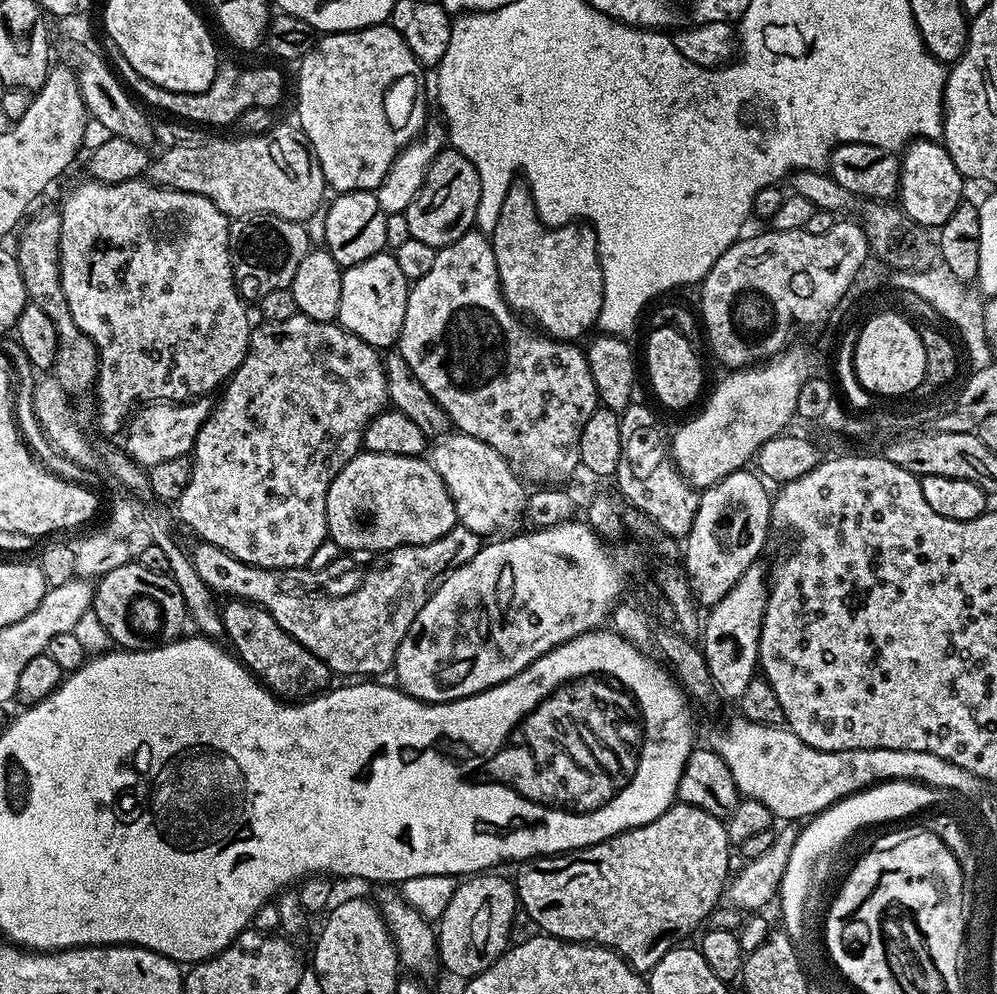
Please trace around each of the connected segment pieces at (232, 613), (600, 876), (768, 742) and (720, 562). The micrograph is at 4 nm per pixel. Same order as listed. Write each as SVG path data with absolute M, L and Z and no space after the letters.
M229 599L225 604L220 616L224 623L224 636L231 651L275 696L307 698L323 693L333 683L331 680L334 680L334 673L328 669L326 662L310 654L310 650L306 650L302 642L286 634L286 630L282 630L278 622L274 622L267 610L250 604L247 600Z
M676 802L658 818L654 818L654 822L619 832L617 836L612 837L611 840L603 840L601 844L591 844L589 848L578 848L574 852L523 861L519 865L520 873L514 876L518 904L526 914L530 914L530 918L534 918L534 922L538 922L541 933L557 936L560 940L570 940L574 944L598 944L601 948L613 949L634 971L647 974L671 948L677 947L683 941L680 940L683 936L690 935L699 924L703 925L712 913L721 907L722 897L725 895L726 885L730 879L728 851L730 851L728 829L721 817L710 814L698 806Z
M733 714L725 724L720 724L708 736L707 743L713 752L716 752L722 758L722 762L726 762L726 766L730 766L730 774L734 774L734 782L738 786L741 797L749 800L757 800L762 802L764 806L771 810L773 817L780 822L796 822L792 820L803 821L805 818L811 818L824 812L830 805L837 804L840 800L852 796L856 792L863 792L865 788L870 788L878 784L885 783L890 780L911 780L918 784L926 784L930 788L939 788L945 793L948 792L972 792L978 785L978 778L974 774L970 774L966 770L962 770L962 766L954 766L954 762L950 762L946 758L938 758L938 754L930 754L922 750L890 750L889 748L863 748L862 750L842 750L841 752L823 752L814 746L806 746L806 742L802 742L802 738L798 738L798 734L794 734L792 729L787 726L778 724L756 724L752 720L746 719L739 714Z
M752 470L731 472L713 488L705 488L700 492L698 514L682 548L682 564L687 571L692 592L701 605L711 606L718 603L736 585L736 580L742 578L746 569L761 559L760 551L768 540L768 519L772 516L772 504L768 501L767 490L764 489L765 481L755 471L748 471Z

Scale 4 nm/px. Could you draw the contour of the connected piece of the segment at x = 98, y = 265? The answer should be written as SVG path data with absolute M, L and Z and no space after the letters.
M144 178L117 184L101 184L98 180L89 179L87 183L78 185L65 198L64 205L59 205L58 208L62 226L60 277L66 302L70 306L70 314L74 314L74 322L78 322L78 330L82 330L82 334L91 338L96 351L100 353L100 372L104 376L104 389L108 397L104 404L104 413L99 419L103 423L116 424L125 415L124 420L130 410L135 409L141 402L185 402L212 394L216 387L219 389L235 374L238 366L244 361L250 335L248 312L244 309L247 307L236 290L236 279L232 277L232 256L228 252L229 217L223 216L218 206L210 202L210 198L179 192L173 188L159 188Z

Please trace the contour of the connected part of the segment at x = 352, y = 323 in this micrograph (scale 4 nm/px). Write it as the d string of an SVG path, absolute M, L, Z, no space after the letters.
M387 251L366 258L366 262L358 262L354 266L343 269L340 313L338 315L340 327L352 332L358 339L366 342L372 348L377 350L391 349L400 339L402 322L406 318L409 287L410 282L406 278L406 274L402 274L395 255L389 254Z

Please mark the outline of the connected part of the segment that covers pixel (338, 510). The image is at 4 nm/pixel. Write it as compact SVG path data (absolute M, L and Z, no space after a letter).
M359 451L355 458L350 462L346 462L344 469L334 478L334 482L330 482L330 490L326 494L326 522L328 523L328 539L333 540L337 549L346 551L348 554L375 554L377 552L389 552L398 546L418 546L426 542L434 542L434 538L442 538L442 534L446 534L451 528L457 527L458 521L456 511L454 510L454 502L450 498L450 494L446 490L446 486L442 482L442 478L432 468L431 463L427 459L419 456L398 456L396 454L374 454L373 452Z

